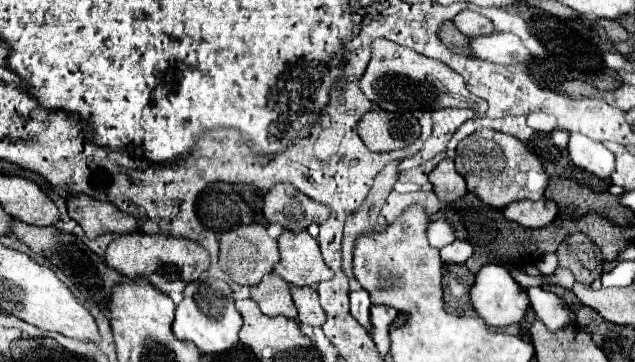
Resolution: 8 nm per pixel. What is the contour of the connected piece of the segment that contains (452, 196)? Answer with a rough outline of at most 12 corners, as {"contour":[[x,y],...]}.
{"contour":[[444,159],[430,173],[434,193],[442,203],[466,195],[466,181]]}

